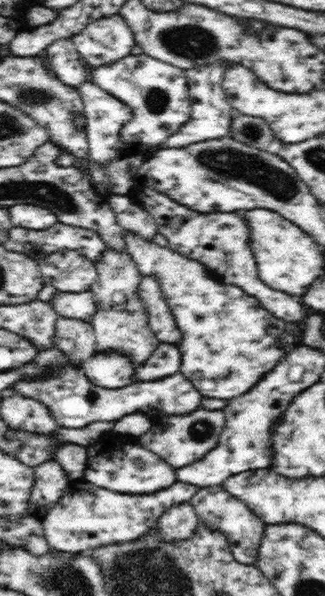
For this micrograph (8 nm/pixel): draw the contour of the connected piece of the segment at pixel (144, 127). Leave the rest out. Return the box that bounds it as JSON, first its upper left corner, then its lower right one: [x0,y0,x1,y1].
[91,55,190,145]

